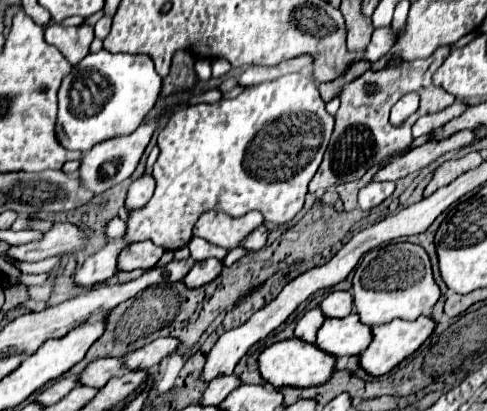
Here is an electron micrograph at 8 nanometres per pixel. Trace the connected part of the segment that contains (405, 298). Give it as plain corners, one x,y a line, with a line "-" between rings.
390,243
368,251
352,279
354,311
366,325
382,325
392,319
414,321
420,315
432,315
432,307
440,299
440,287
434,281
428,253
414,243

